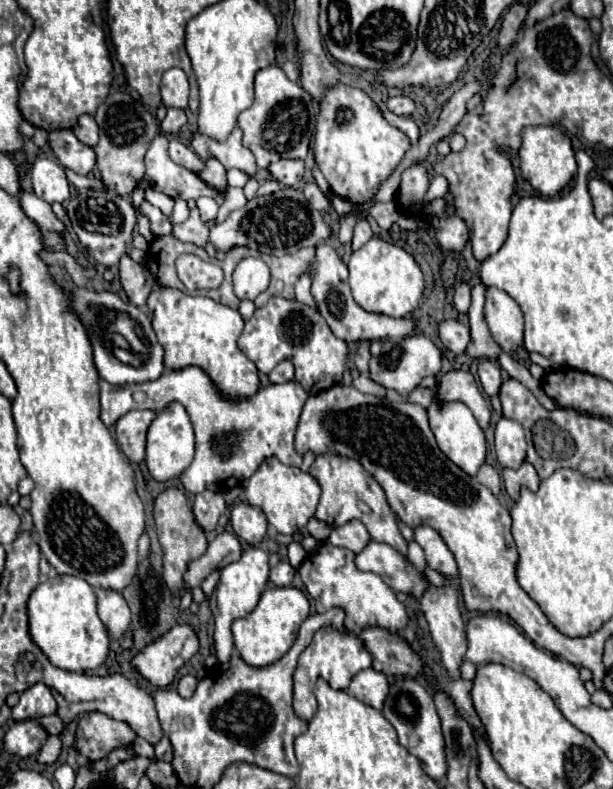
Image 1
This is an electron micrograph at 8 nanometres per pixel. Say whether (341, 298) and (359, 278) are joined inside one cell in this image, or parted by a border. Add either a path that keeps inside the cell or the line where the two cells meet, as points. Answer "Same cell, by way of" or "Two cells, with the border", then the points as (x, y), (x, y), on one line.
Two cells, with the border (346, 261), (349, 269), (349, 286), (356, 303), (362, 309), (370, 313), (379, 313), (395, 318), (414, 316)

